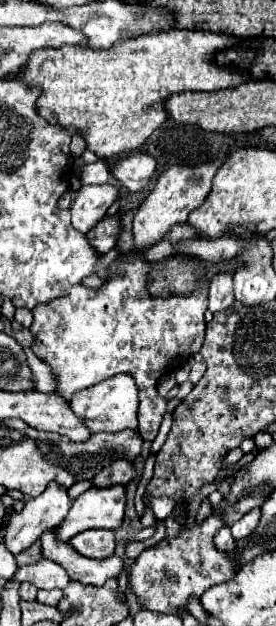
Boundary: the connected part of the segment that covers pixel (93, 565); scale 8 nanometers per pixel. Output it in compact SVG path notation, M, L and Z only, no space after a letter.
M52 532L42 534L42 554L48 560L58 562L72 580L82 584L102 586L110 578L118 578L124 570L124 560L120 556L110 556L104 560L92 560L80 556L70 544L62 544L54 540Z

